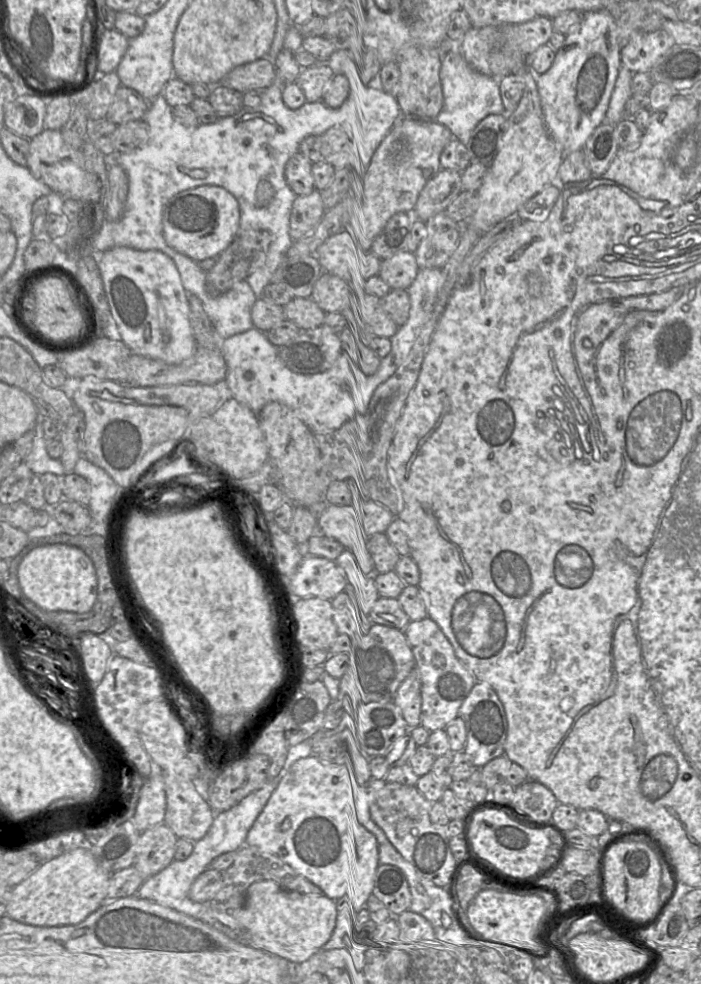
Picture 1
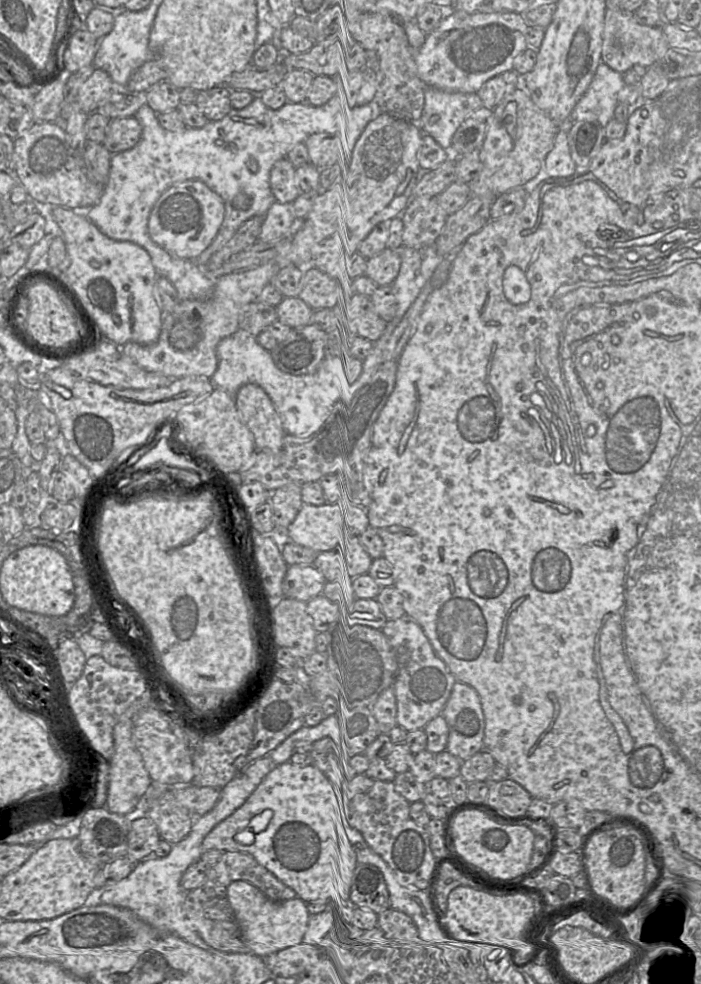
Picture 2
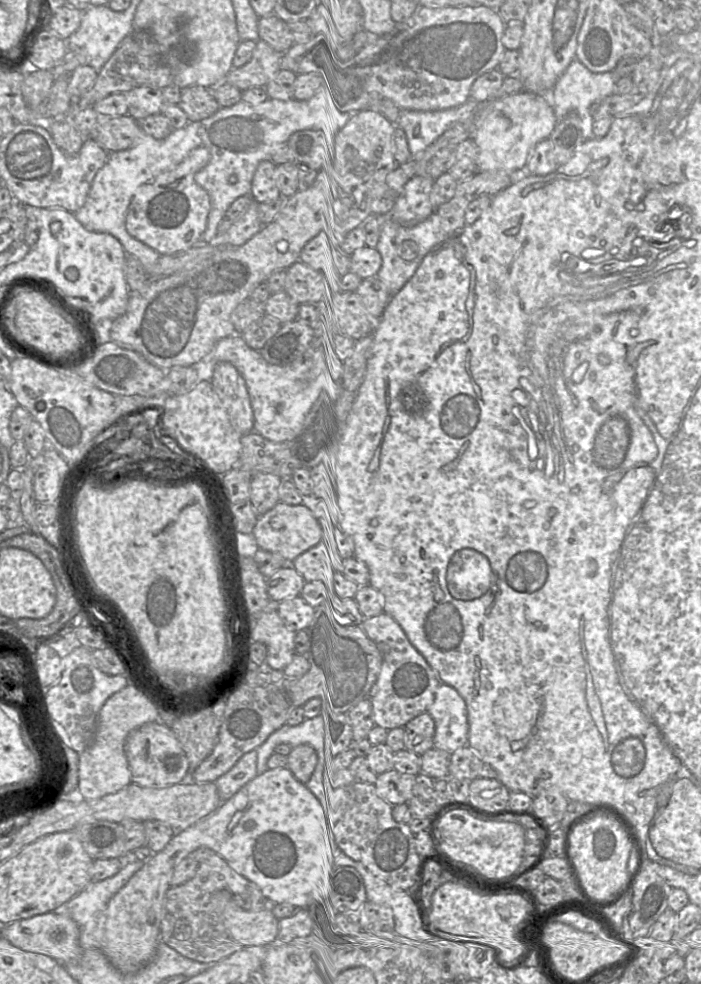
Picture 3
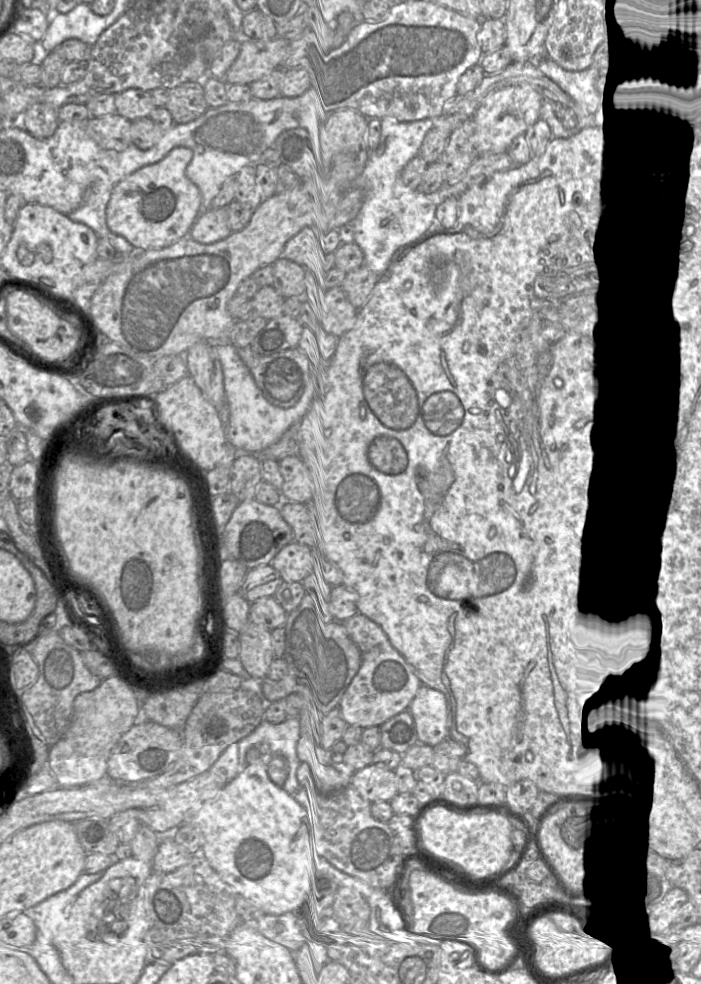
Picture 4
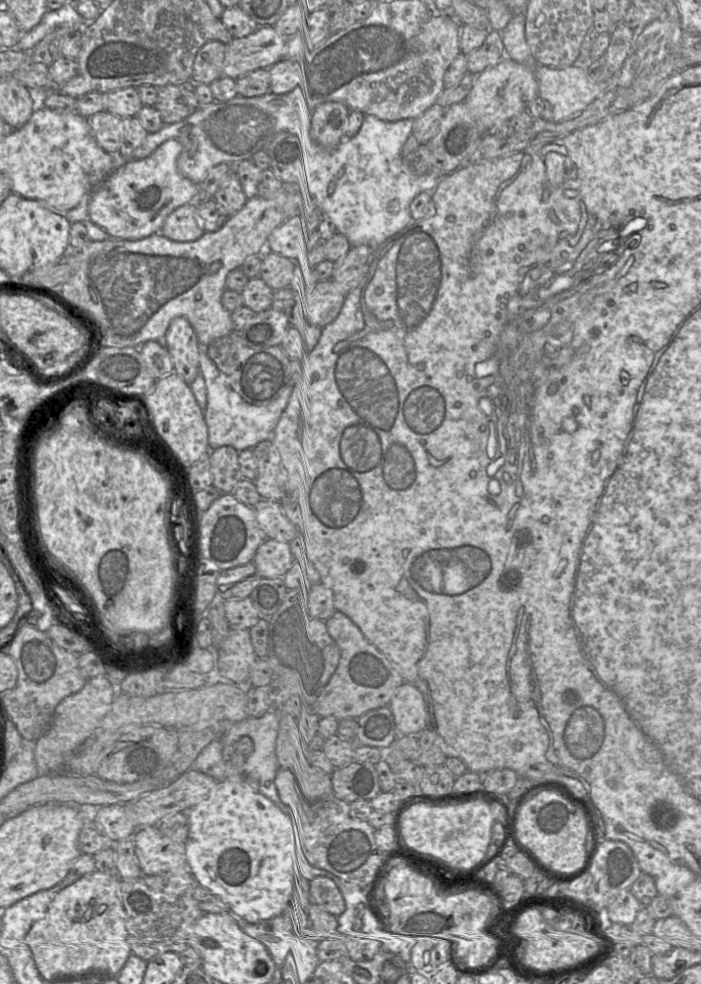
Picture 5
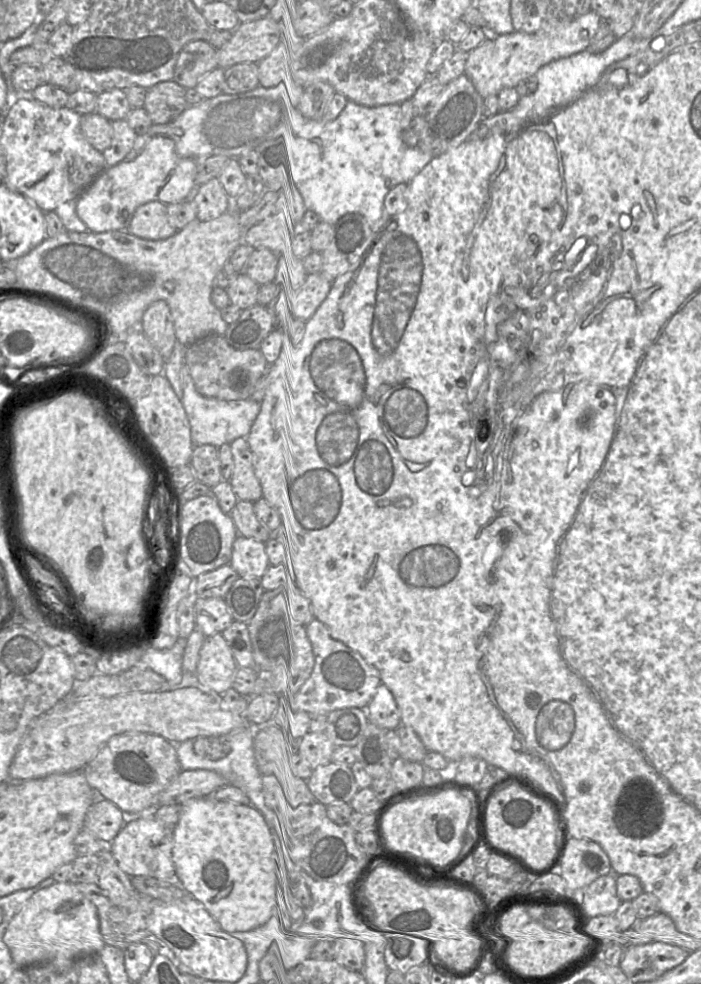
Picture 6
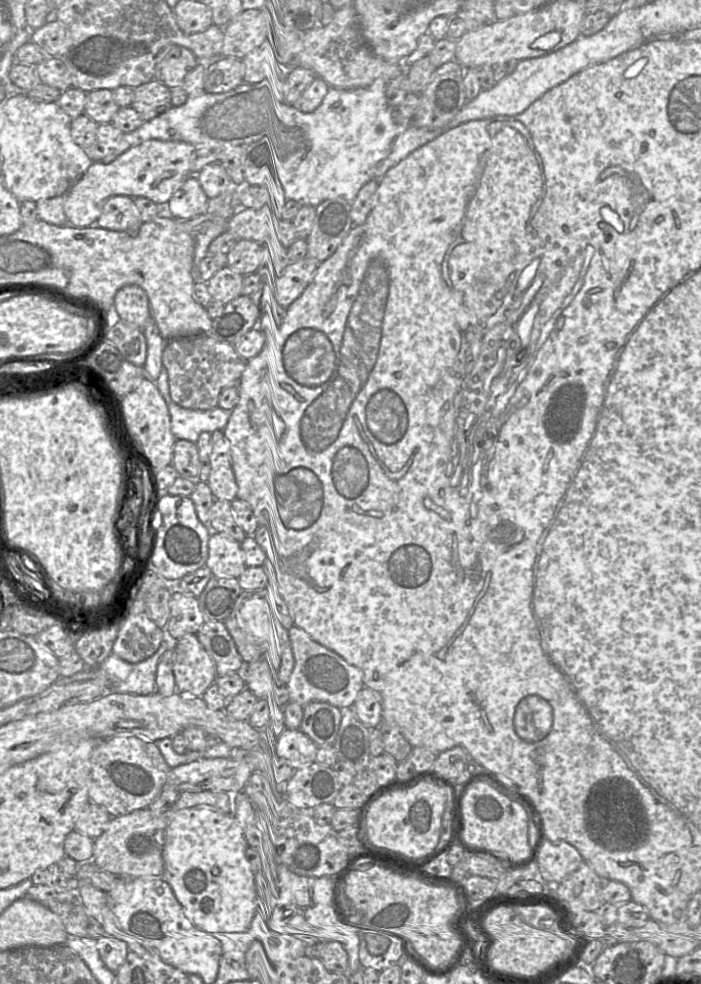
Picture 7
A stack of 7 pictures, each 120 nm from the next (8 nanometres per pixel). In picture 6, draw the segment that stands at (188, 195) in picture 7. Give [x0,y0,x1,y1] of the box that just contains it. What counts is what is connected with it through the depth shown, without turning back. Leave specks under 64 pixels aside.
[190,178,231,220]

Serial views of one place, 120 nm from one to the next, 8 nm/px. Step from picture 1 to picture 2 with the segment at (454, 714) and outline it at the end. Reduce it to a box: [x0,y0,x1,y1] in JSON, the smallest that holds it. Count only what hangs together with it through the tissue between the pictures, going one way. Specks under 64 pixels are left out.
[381,617,456,731]

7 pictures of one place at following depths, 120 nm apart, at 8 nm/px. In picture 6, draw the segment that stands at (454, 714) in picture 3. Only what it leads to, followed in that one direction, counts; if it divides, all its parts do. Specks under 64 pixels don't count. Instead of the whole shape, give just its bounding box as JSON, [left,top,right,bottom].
[365,685,401,731]

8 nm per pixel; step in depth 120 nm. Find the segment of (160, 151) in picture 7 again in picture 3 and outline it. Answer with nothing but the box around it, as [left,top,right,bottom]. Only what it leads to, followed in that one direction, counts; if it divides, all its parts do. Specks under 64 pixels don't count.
[125,148,210,254]

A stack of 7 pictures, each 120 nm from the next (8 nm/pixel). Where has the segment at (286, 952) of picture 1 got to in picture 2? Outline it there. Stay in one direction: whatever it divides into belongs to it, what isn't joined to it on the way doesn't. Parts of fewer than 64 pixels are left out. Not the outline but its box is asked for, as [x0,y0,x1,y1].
[227,881,310,957]

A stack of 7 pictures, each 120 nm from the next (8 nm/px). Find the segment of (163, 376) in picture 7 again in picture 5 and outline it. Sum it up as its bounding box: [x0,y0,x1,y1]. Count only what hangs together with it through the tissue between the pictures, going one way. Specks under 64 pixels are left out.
[199,348,292,452]

